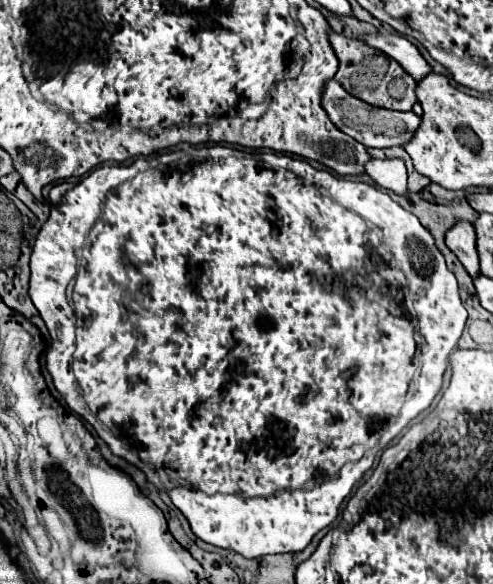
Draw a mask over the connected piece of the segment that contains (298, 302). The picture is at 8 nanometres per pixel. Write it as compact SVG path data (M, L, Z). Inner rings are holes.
M215 145L215 147L197 147L197 149L195 149L195 147L189 147L189 153L187 153L187 151L183 151L183 155L181 155L181 157L177 157L177 159L175 159L175 157L173 157L173 153L167 153L167 155L163 155L163 157L159 157L159 159L157 159L157 161L155 161L155 163L152 163L152 162L151 162L151 161L152 161L152 160L151 160L151 159L149 159L149 158L148 158L148 159L147 159L147 160L146 160L146 159L137 159L137 160L136 160L136 161L134 161L134 162L133 162L133 163L132 163L132 164L131 164L131 165L128 165L128 166L124 166L124 165L117 165L117 166L113 166L113 167L108 167L108 166L103 166L103 167L100 167L100 168L97 168L97 169L95 169L95 170L94 170L94 171L92 171L92 172L90 172L90 175L89 175L89 176L88 176L88 177L85 177L85 179L81 179L81 181L79 181L79 183L71 183L71 185L73 185L73 187L69 187L69 183L61 183L61 185L55 185L55 187L53 187L53 189L51 189L51 203L55 203L55 201L59 201L59 203L55 203L55 207L51 207L51 215L49 215L49 219L47 219L47 221L45 221L45 223L43 223L43 227L41 227L41 231L39 231L39 233L37 233L37 237L35 237L35 245L33 245L33 253L31 253L31 283L29 283L29 295L31 295L31 301L33 301L33 305L35 305L35 307L37 307L37 311L39 311L39 315L41 315L41 317L43 317L43 321L45 321L45 325L47 325L47 329L49 329L49 335L51 335L51 345L49 345L49 349L47 349L47 369L49 369L49 373L51 373L51 377L53 377L53 383L55 383L55 389L57 389L57 391L59 391L59 393L61 393L61 395L63 395L63 399L65 399L65 401L67 401L67 405L69 405L69 407L71 407L71 409L73 409L73 411L75 411L75 413L77 413L77 415L81 415L81 417L85 417L85 419L87 419L87 421L89 421L89 423L91 423L91 425L93 425L93 427L95 427L95 429L97 429L97 433L99 433L99 437L101 437L101 439L103 439L103 441L105 441L105 443L107 443L107 445L109 445L109 447L111 447L111 451L113 451L113 453L115 453L115 455L119 455L119 457L123 457L123 459L127 459L127 461L129 461L129 463L133 463L133 465L137 465L137 467L139 467L139 469L141 469L141 471L145 471L145 475L147 475L147 479L149 479L149 481L151 481L151 483L153 483L153 485L157 485L157 487L159 487L159 489L163 489L163 491L167 491L167 493L169 493L169 497L171 497L171 501L173 501L173 505L175 505L175 507L177 507L177 509L181 509L181 513L183 513L183 515L185 515L185 517L187 517L187 521L189 521L189 525L191 525L191 529L193 529L193 533L195 533L195 535L197 535L197 537L199 537L199 539L203 539L203 541L205 541L205 543L209 543L209 545L217 545L217 547L223 547L223 549L231 549L231 551L235 551L235 553L241 553L241 555L243 555L243 557L263 557L263 555L269 555L269 553L289 553L289 551L303 551L303 549L305 549L305 547L307 547L307 545L309 545L309 543L311 543L311 539L313 539L313 537L315 537L315 533L319 533L319 531L321 531L321 529L323 529L323 527L327 527L327 525L331 525L331 523L333 523L333 521L335 521L335 519L337 519L337 515L339 515L339 507L341 507L341 503L343 503L343 501L345 501L345 497L347 497L347 495L351 495L351 494L352 494L352 493L351 493L351 492L352 492L352 490L353 490L353 491L354 491L354 489L355 489L355 486L356 486L356 484L357 484L357 482L358 482L358 481L359 481L359 479L361 479L361 477L363 477L363 473L365 473L365 471L368 471L368 470L369 470L369 469L370 469L370 468L371 468L371 467L372 467L372 465L373 465L373 462L374 462L374 459L375 459L375 457L376 457L376 455L377 455L377 453L378 453L378 451L380 451L380 450L381 450L381 449L385 449L385 448L387 448L387 447L388 447L388 446L390 446L390 445L395 445L395 444L397 444L397 443L398 443L398 442L399 442L399 439L401 439L401 437L403 437L403 435L405 435L405 433L407 433L407 431L409 431L409 429L411 429L411 427L413 427L413 425L415 425L415 424L417 424L417 423L421 423L421 421L422 421L422 419L425 419L425 417L427 417L427 415L429 415L429 407L430 407L430 406L431 406L431 403L433 403L433 402L434 402L434 401L435 401L435 398L436 398L436 396L437 396L437 393L439 393L439 389L441 389L441 383L443 383L443 373L445 373L445 369L447 369L447 357L449 357L449 353L451 353L451 351L453 351L453 349L455 349L455 347L457 347L457 341L459 341L459 337L461 337L461 331L463 331L463 327L465 327L465 321L467 321L467 311L465 311L465 307L463 307L463 303L461 303L461 297L459 297L459 289L457 289L457 279L455 279L455 275L453 275L453 273L451 273L451 271L449 271L449 269L447 269L447 265L445 265L445 259L443 259L443 255L441 255L441 253L439 253L439 249L437 249L437 247L435 247L435 241L433 241L433 239L431 239L431 233L429 233L429 231L427 231L427 229L425 229L425 227L423 227L423 225L421 225L421 223L419 223L419 219L417 219L417 217L415 217L415 215L411 215L411 213L409 213L409 211L405 211L405 209L401 209L401 207L399 207L399 205L397 205L397 203L395 203L395 201L393 201L393 199L391 199L391 197L389 197L389 195L387 195L387 193L385 193L385 191L381 191L381 189L377 189L377 187L373 187L373 185L367 185L367 183L359 183L359 181L351 181L351 179L343 179L343 177L335 177L335 175L331 175L331 173L327 173L327 171L323 171L323 169L315 169L315 167L311 167L311 165L309 165L309 163L307 163L307 161L301 161L301 159L293 159L293 157L287 157L287 155L275 155L275 153L253 153L253 151L235 151L235 149L227 149L227 147L221 147L221 145ZM89 229L97 229L97 232L96 232L96 234L95 234L95 237L96 237L96 238L95 238L95 239L85 239L85 235L87 235L87 231L89 231ZM81 245L83 245L83 247L85 247L85 249L89 249L89 253L87 253L87 257L85 257L85 259L83 259L83 258L81 258L81 260L80 260L80 261L79 261L79 262L80 262L80 263L81 263L81 261L83 261L83 263L85 263L85 267L83 267L83 271L81 271L81 273L79 273L79 274L78 274L78 275L77 275L77 278L76 278L76 281L75 281L75 286L74 286L74 291L73 291L73 294L72 294L72 299L71 299L71 303L119 303L119 307L115 307L115 311L95 311L95 315L87 315L87 319L83 319L83 323L79 323L79 319L77 319L77 317L75 317L75 313L73 313L73 307L71 307L71 303L70 303L70 299L69 299L69 297L67 297L67 285L69 285L69 281L71 281L71 279L73 279L73 277L75 277L75 271L77 271L77 261L75 261L75 259L71 259L71 257L75 257L75 249L77 249L77 247L81 247ZM159 247L167 247L167 253L163 253L163 255L159 255ZM335 277L343 277L343 281L345 281L345 283L355 283L355 285L361 285L361 281L363 281L363 285L365 285L365 287L363 287L363 289L365 289L365 295L363 295L363 297L361 297L361 295L359 295L359 297L355 297L355 295L351 295L351 297L349 297L349 299L347 299L347 295L343 295L343 293L337 293L337 291L333 291L333 287L335 287L335 285L337 285L337 281L335 281Z

